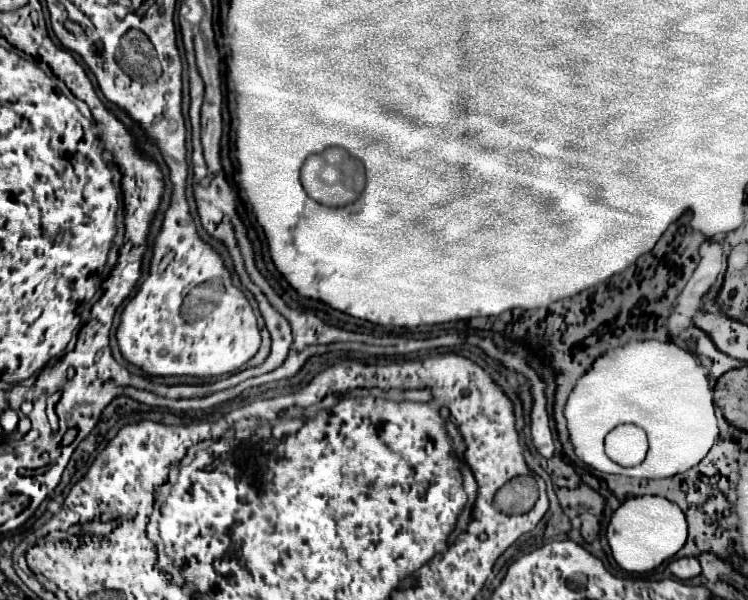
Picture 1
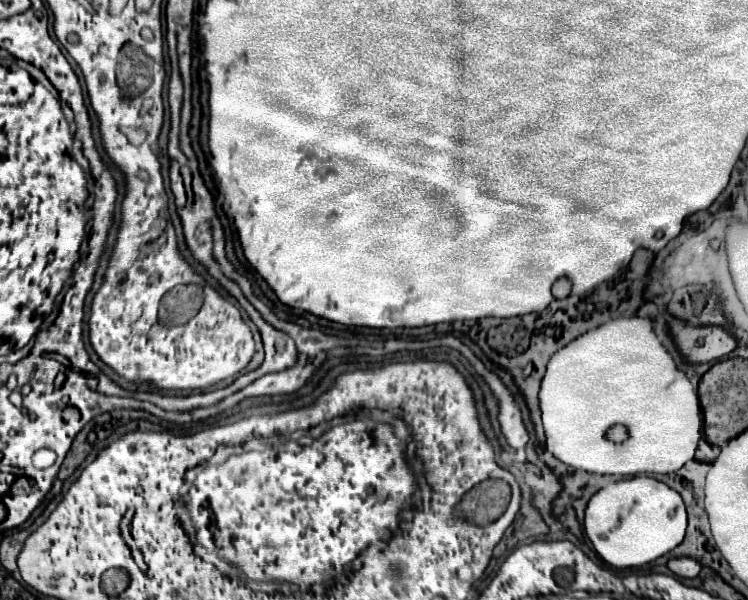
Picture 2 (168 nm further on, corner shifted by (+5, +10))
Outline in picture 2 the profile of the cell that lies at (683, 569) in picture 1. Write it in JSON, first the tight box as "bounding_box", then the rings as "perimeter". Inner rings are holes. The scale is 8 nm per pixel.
{"bounding_box":[668,556,700,578],"perimeter":[[[680,556],[680,558],[672,558],[668,560],[668,568],[676,574],[676,576],[684,576],[684,578],[694,578],[700,572],[700,564],[694,558],[688,556]]]}

